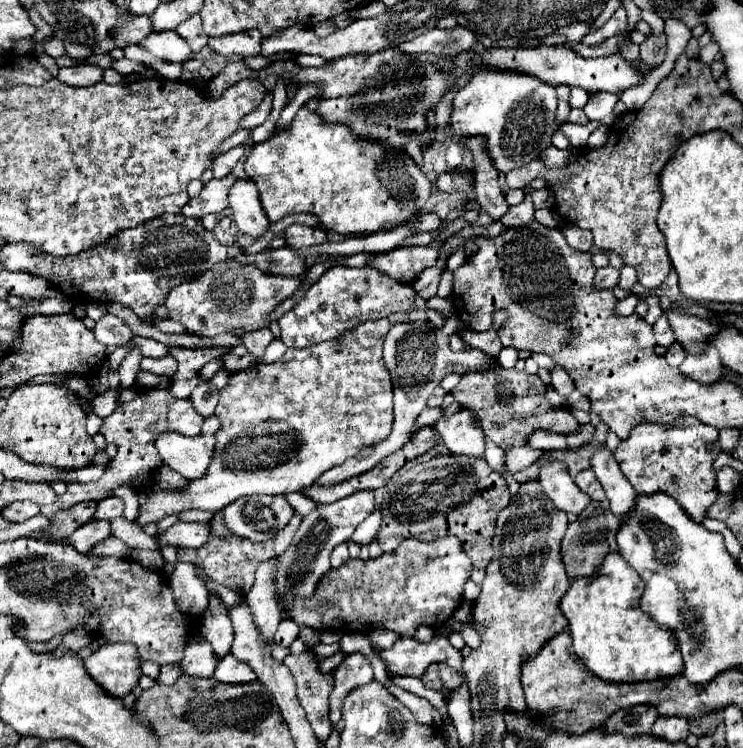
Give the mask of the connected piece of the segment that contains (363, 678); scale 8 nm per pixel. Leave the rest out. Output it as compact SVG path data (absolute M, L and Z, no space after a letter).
M351 653L341 661L341 665L335 669L333 677L335 677L335 687L329 695L329 719L333 723L337 723L341 719L343 699L353 689L373 681L373 667L365 655Z

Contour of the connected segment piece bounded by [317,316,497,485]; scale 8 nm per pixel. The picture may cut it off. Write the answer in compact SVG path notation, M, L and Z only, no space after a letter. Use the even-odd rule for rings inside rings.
M451 316L445 327L441 327L441 329L437 329L431 321L397 323L391 327L391 331L385 339L385 363L387 363L387 369L391 373L393 387L395 387L395 421L393 421L391 435L373 447L363 447L355 457L347 459L343 465L329 469L327 473L323 473L323 477L319 477L317 483L333 485L333 483L351 479L353 475L369 471L379 461L383 461L385 457L389 457L391 453L401 449L415 433L415 421L417 421L421 409L427 405L427 399L433 393L431 389L435 389L445 375L449 375L449 373L461 375L461 373L469 373L471 369L491 369L491 365L497 365L497 359L487 355L485 351L465 349L465 351L453 353L449 349L449 336L456 332L458 326L462 324L459 317Z

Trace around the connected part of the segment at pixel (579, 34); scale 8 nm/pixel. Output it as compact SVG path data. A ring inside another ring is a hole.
M573 21L571 25L565 25L565 27L561 27L561 29L555 29L553 33L565 35L565 37L567 37L565 47L571 47L571 45L575 45L575 43L583 43L583 37L591 31L591 23L593 23L593 21Z

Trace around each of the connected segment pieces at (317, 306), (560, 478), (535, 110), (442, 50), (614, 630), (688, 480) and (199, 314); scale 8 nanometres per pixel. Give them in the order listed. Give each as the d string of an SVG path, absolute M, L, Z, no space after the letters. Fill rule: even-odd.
M335 266L323 273L323 277L309 287L305 297L285 315L279 317L281 339L287 347L307 347L319 341L339 339L343 333L355 329L369 319L389 317L397 311L411 311L415 301L415 291L411 285L401 285L391 281L377 269L351 269Z
M555 459L545 461L539 477L545 495L553 501L557 509L579 515L591 503L591 499L573 483L571 475L559 461Z
M479 69L471 81L457 91L453 99L453 111L451 111L451 145L447 149L447 167L449 171L457 171L459 165L463 163L465 157L465 141L471 137L483 137L483 147L487 155L491 157L497 173L509 173L513 169L519 169L527 165L529 161L537 159L547 147L551 147L551 137L559 129L559 123L555 119L557 111L557 95L555 89L539 81L537 77L531 75L521 75L521 73L507 73L507 71L491 71L491 69Z
M457 25L453 29L435 27L415 37L413 41L405 41L397 45L397 49L403 49L405 53L435 53L435 55L451 57L455 53L471 49L475 43L477 43L475 35L469 29Z
M611 553L605 557L603 565L595 573L595 577L575 579L571 581L571 589L561 599L561 611L569 621L569 635L573 639L573 649L577 657L585 663L585 667L595 673L599 679L609 683L637 683L637 681L653 681L663 677L675 677L683 671L683 657L679 653L677 641L673 633L661 627L651 615L647 615L639 601L643 597L643 579L625 563L619 553Z
M681 417L673 425L641 423L633 427L631 437L621 441L613 453L621 473L629 479L639 495L667 493L679 501L681 509L695 521L701 523L707 517L707 509L717 501L717 475L713 469L719 449L719 431L703 425L695 417Z
M237 261L215 265L213 269L195 277L195 285L191 285L191 289L199 289L199 293L207 293L207 297L191 297L187 285L191 285L191 281L185 281L179 287L179 297L171 297L171 293L167 295L165 307L169 309L171 319L183 323L191 333L201 337L231 333L237 327L241 327L247 333L269 327L269 317L275 311L275 307L285 299L289 299L301 287L297 279L263 273L253 265L239 265ZM247 273L253 273L251 279L253 291L247 291L247 285L243 285L247 283Z

